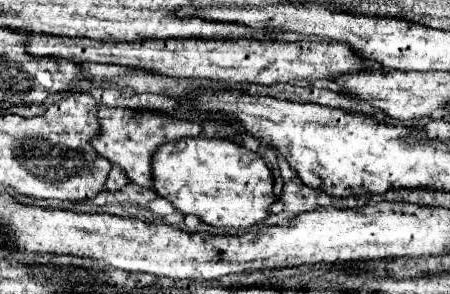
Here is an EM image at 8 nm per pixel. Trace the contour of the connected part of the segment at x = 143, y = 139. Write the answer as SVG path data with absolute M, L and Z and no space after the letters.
M99 108L99 124L101 134L93 140L93 148L113 164L119 164L131 182L153 188L153 152L161 148L161 144L185 138L185 136L201 136L203 128L191 120L173 120L173 116L165 116L165 112L149 112L149 110L129 110L129 108Z

